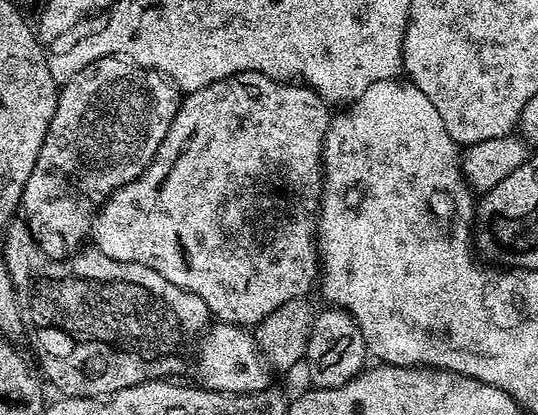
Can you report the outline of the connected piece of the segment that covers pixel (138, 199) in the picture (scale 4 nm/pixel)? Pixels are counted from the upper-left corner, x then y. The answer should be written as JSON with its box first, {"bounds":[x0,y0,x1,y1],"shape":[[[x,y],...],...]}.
{"bounds":[91,73,331,327],"shape":[[[236,73],[233,77],[227,79],[219,79],[215,83],[211,83],[207,87],[203,87],[194,93],[185,93],[180,98],[177,114],[171,123],[169,130],[163,135],[163,143],[159,143],[159,147],[155,151],[153,161],[143,172],[137,176],[136,181],[127,183],[122,189],[115,190],[114,193],[108,194],[105,206],[100,206],[99,212],[91,221],[91,239],[92,242],[99,245],[99,250],[104,254],[113,257],[116,261],[126,261],[127,263],[139,263],[143,267],[151,267],[151,271],[159,271],[159,275],[163,275],[163,279],[167,279],[171,283],[175,283],[175,287],[183,287],[187,291],[191,291],[195,295],[199,295],[199,299],[203,299],[203,303],[207,303],[210,314],[218,322],[226,325],[240,325],[242,327],[256,327],[260,321],[267,315],[271,315],[271,311],[275,311],[275,307],[283,307],[283,303],[287,303],[296,297],[305,297],[309,292],[314,292],[315,286],[319,281],[319,254],[317,252],[317,215],[319,209],[318,198],[323,193],[323,154],[325,151],[325,136],[329,130],[329,122],[331,120],[330,106],[325,98],[309,88],[304,83],[290,83],[289,81],[275,81],[273,78],[263,75],[262,73]]]}

